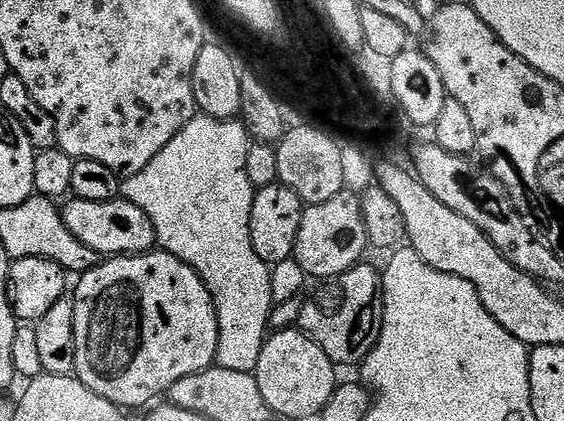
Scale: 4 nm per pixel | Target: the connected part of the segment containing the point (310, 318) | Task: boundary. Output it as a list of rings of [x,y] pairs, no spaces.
[[[361,263],[341,273],[338,278],[340,293],[344,298],[333,313],[327,313],[320,305],[305,304],[300,316],[299,330],[305,333],[337,367],[343,365],[359,366],[370,355],[380,338],[380,328],[384,322],[384,298],[382,296],[382,277],[372,265]]]

